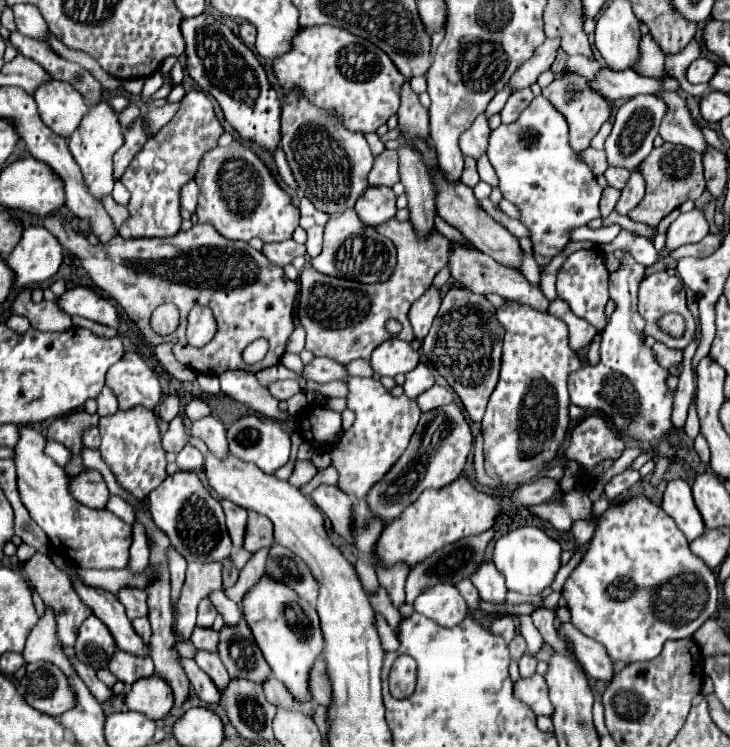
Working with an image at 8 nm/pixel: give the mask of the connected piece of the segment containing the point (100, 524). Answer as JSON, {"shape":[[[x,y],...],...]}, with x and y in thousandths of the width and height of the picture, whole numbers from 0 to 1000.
{"shape":[[[25,569],[27,590],[19,598],[25,657],[41,692],[66,716],[71,735],[115,762],[170,762],[181,727],[181,703],[148,681],[121,681],[93,660],[93,636],[63,606],[63,585],[44,569]]]}

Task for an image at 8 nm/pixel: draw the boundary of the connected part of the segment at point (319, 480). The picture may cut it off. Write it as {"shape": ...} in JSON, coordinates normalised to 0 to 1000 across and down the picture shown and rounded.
{"shape":[[[452,624],[447,628],[436,629],[432,639],[423,647],[411,652],[410,656],[418,664],[423,664],[437,649],[460,649],[462,645],[463,633],[458,625]]]}

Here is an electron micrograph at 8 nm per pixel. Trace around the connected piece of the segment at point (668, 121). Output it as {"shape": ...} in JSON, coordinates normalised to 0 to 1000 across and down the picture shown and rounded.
{"shape":[[[926,123],[901,124],[899,129],[915,138],[912,157],[907,159],[907,167],[904,167],[904,183],[915,191],[940,194],[956,205],[964,205],[967,189],[962,178],[948,167],[940,138]]]}

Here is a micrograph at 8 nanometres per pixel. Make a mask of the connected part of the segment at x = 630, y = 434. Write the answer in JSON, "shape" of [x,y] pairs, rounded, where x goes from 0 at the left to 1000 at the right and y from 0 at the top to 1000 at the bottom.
{"shape":[[[858,341],[855,352],[849,355],[847,363],[836,368],[836,400],[844,406],[844,414],[825,446],[825,465],[822,465],[822,486],[819,489],[803,489],[784,499],[778,507],[778,523],[781,523],[781,537],[803,550],[811,553],[825,553],[836,572],[841,572],[852,585],[860,588],[874,588],[874,590],[907,590],[915,582],[932,582],[929,572],[921,566],[921,548],[923,548],[923,523],[915,518],[915,494],[910,494],[899,473],[885,465],[882,459],[882,427],[874,419],[874,382],[882,373],[885,357],[871,352],[863,341]]]}

